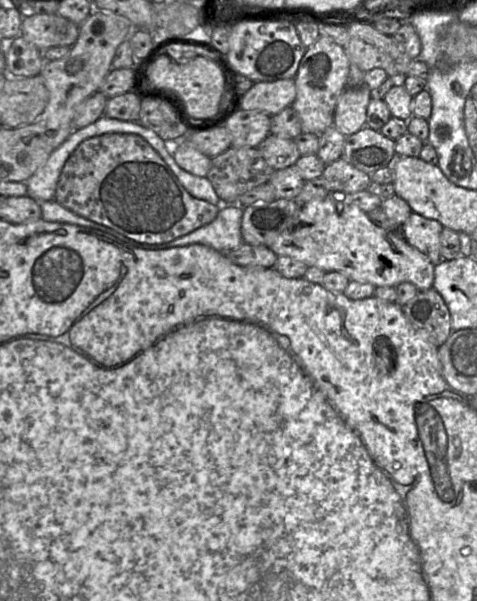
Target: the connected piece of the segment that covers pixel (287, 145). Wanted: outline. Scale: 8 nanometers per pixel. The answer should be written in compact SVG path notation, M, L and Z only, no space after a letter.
M269 134L256 148L274 170L292 166L301 157L293 139L273 134Z

